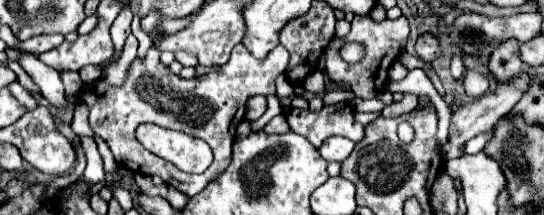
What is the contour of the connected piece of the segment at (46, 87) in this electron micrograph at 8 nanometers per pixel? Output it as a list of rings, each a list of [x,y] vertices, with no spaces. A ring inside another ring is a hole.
[[[26,55],[20,59],[22,69],[34,79],[34,83],[40,87],[42,95],[46,97],[46,101],[54,107],[64,107],[68,105],[66,97],[64,97],[64,85],[60,79],[60,73],[48,65],[44,65],[42,61],[34,59],[32,55]]]

